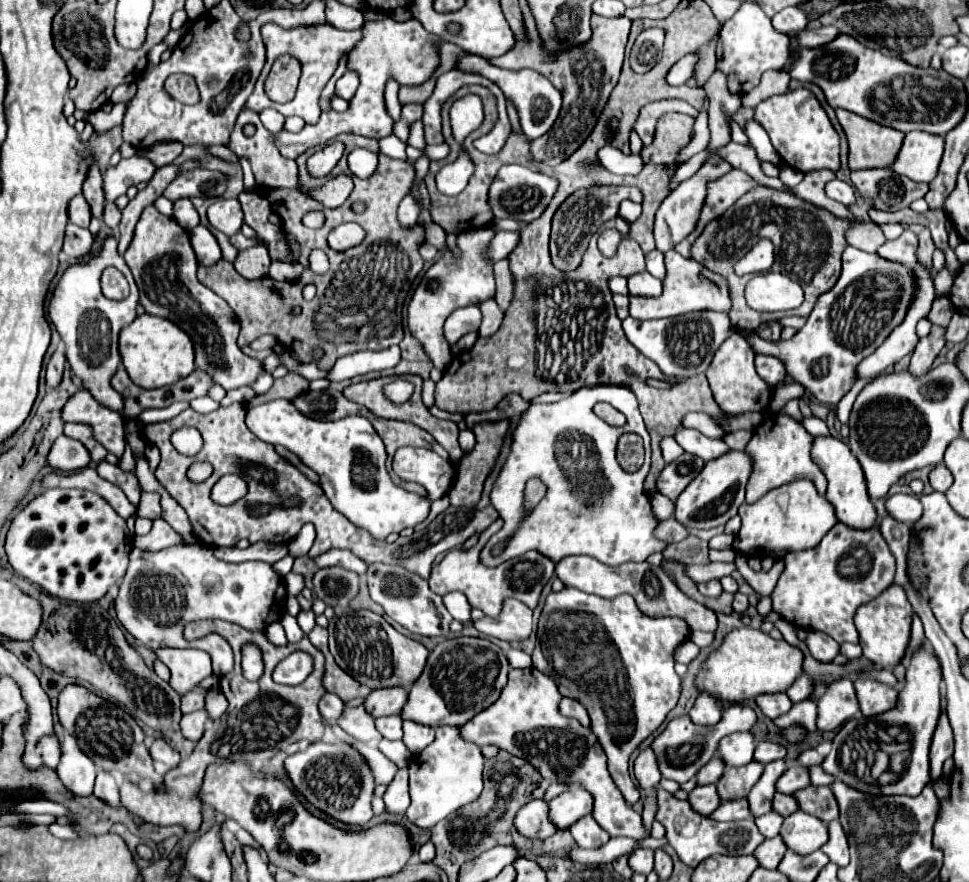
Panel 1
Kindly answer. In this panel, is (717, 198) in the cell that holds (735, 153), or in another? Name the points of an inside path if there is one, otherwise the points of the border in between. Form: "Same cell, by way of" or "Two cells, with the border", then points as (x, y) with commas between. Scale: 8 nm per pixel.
Two cells, with the border (733, 168), (742, 169), (742, 171), (745, 171), (747, 174), (749, 174), (749, 176), (752, 176), (758, 183), (760, 183), (761, 186)

